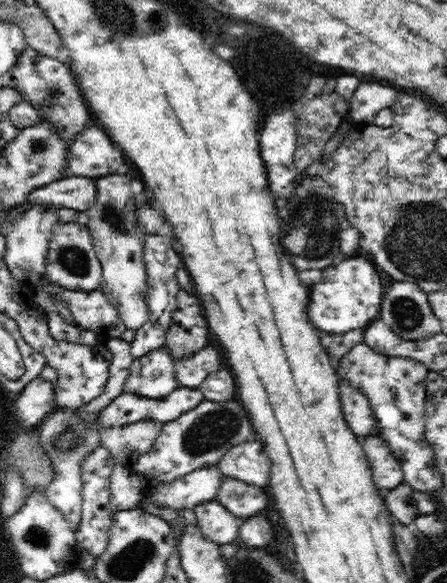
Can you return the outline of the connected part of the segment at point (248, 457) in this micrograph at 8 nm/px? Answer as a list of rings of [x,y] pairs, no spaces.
[[[257,440],[232,447],[216,465],[224,477],[232,477],[266,489],[272,462],[263,444]]]

